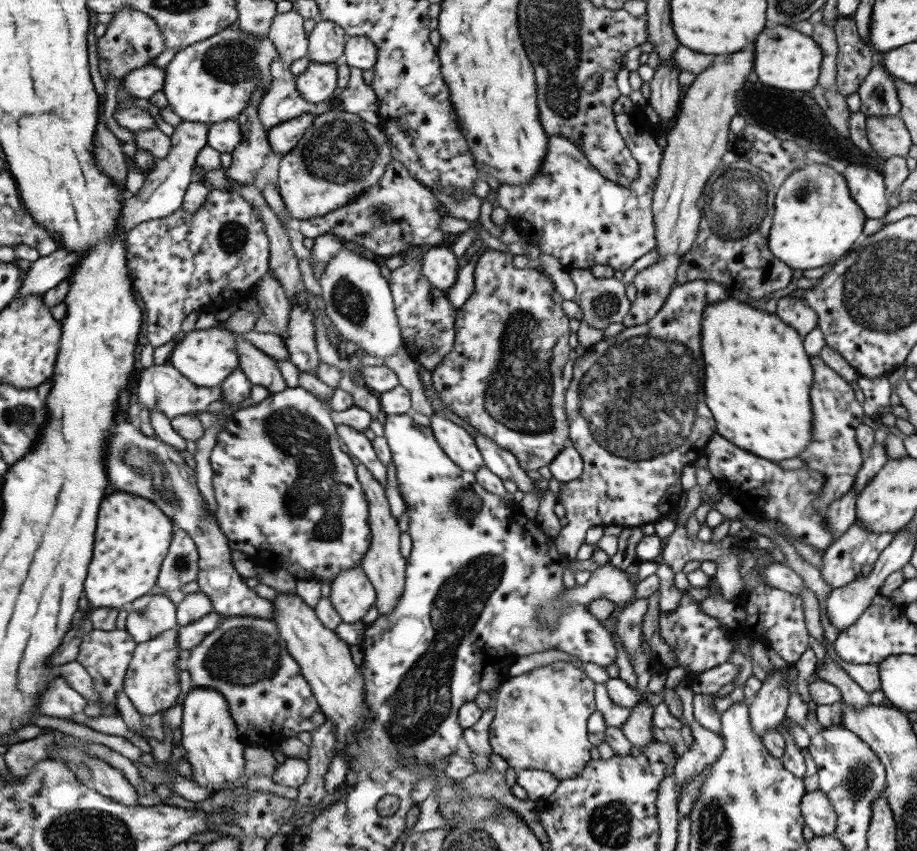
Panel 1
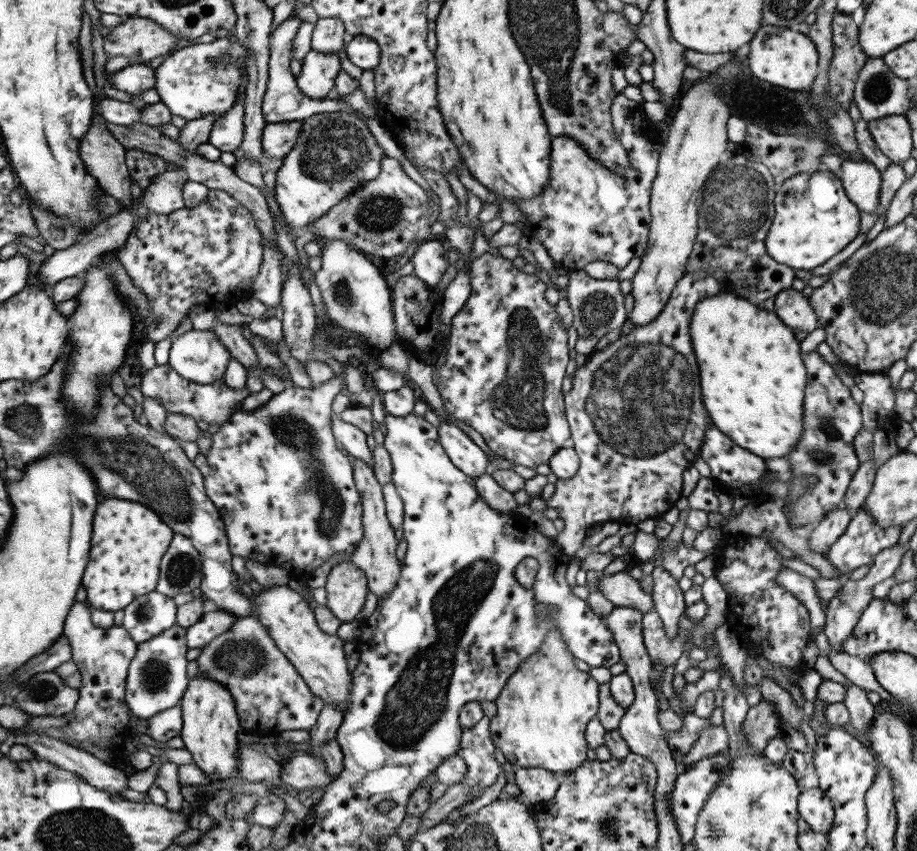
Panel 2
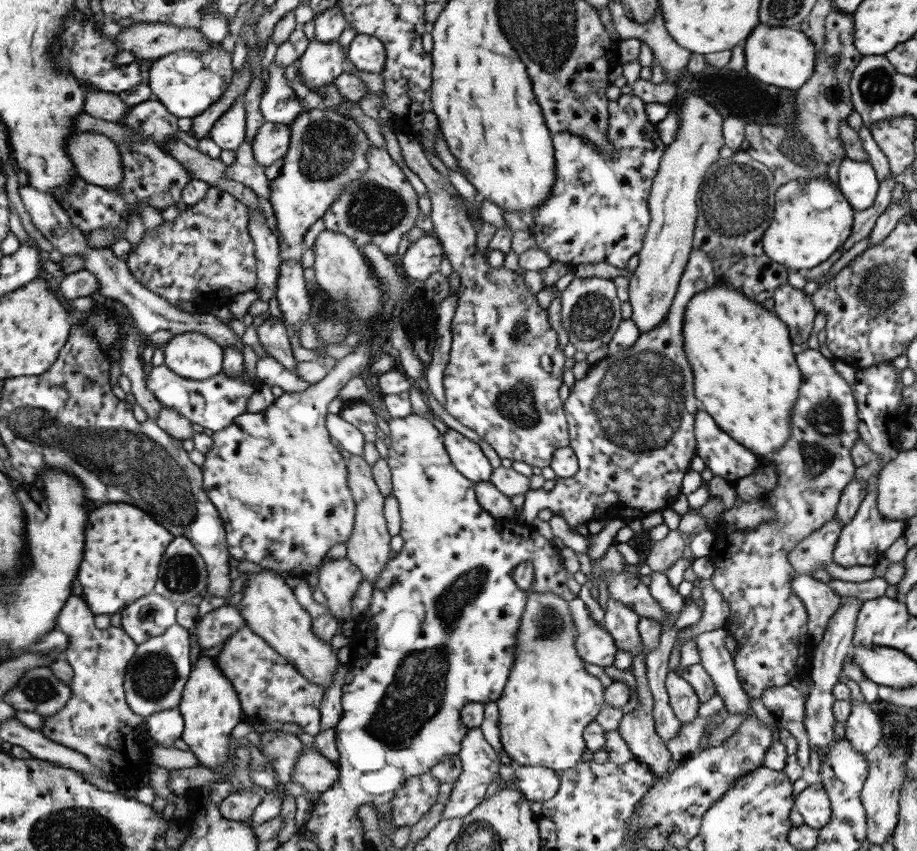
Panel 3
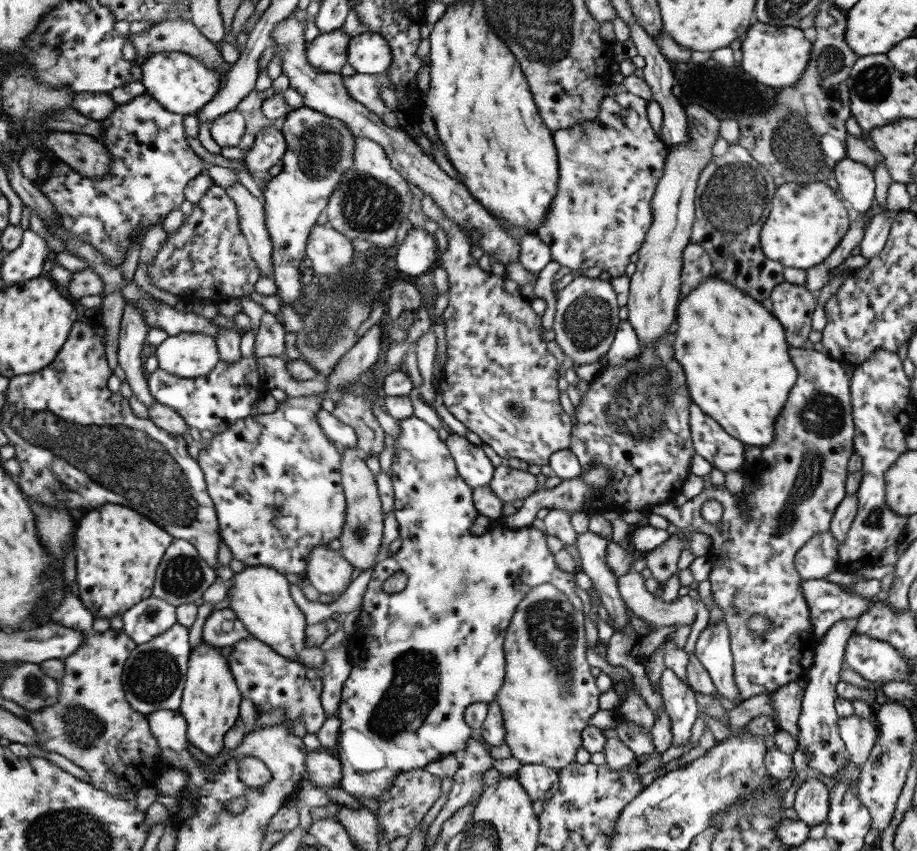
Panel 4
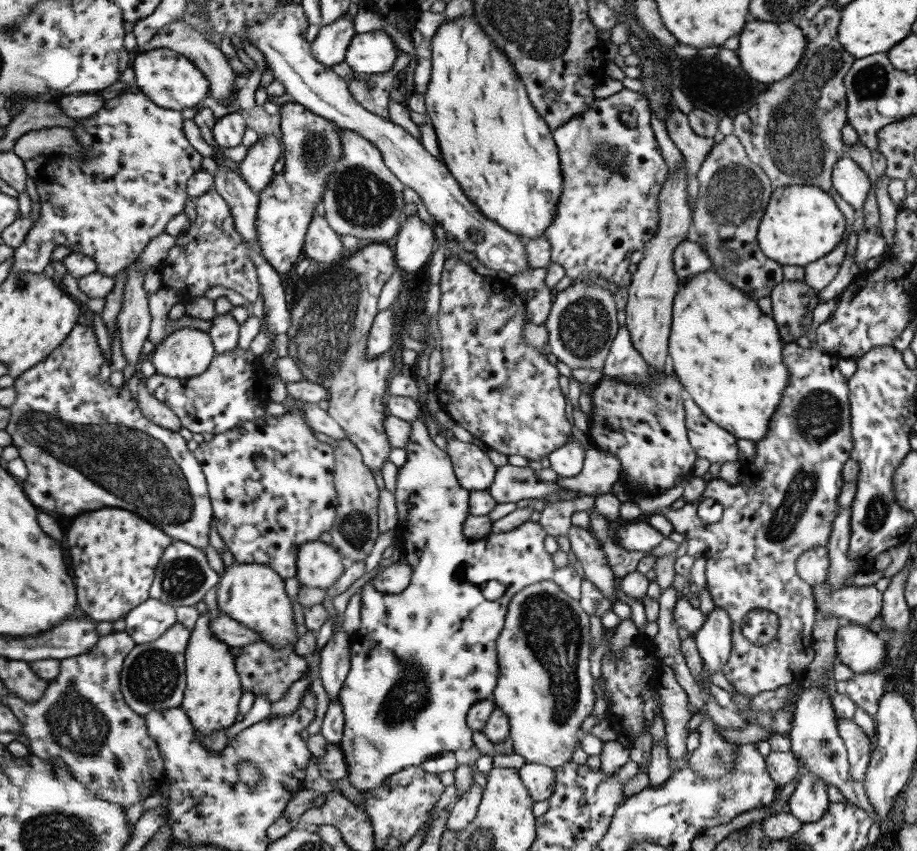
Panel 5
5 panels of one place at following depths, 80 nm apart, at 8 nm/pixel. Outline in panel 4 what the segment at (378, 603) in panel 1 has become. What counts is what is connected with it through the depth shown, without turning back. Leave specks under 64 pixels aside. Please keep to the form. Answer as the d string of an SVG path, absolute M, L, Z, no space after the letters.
M344 449L340 454L341 491L345 495L345 521L337 540L341 545L341 556L361 571L369 570L377 564L381 550L381 529L383 513L376 490L374 475L365 465L362 453L358 449Z

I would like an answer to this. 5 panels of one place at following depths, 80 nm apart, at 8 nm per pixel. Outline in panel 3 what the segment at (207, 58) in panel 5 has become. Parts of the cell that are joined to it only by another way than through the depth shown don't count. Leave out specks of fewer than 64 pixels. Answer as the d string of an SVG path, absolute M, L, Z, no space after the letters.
M132 22L110 39L118 51L128 50L134 59L139 60L156 60L181 49L204 54L214 46L195 28L175 28L169 24L149 22Z

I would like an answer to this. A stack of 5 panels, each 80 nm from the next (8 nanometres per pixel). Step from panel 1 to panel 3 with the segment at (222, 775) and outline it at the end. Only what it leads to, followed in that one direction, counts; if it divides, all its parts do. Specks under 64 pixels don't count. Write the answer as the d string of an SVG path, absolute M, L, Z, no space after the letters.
M199 655L194 666L190 667L177 709L184 724L180 738L189 746L193 756L207 769L227 762L230 759L227 754L231 729L242 721L243 716L233 685L222 675L213 659Z

